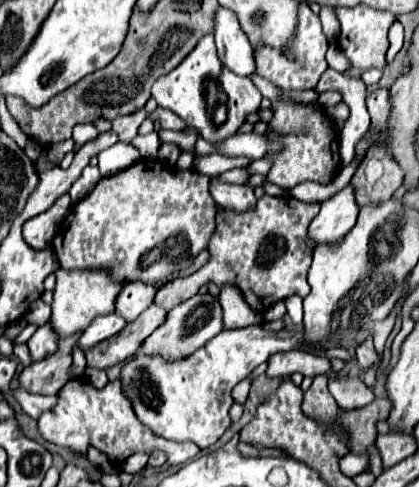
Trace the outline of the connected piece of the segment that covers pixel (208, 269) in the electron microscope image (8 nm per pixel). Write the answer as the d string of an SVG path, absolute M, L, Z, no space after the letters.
M265 194L249 212L219 212L217 232L211 238L211 260L187 278L173 280L155 294L155 304L171 310L175 304L195 296L201 286L213 280L217 286L233 284L243 292L247 304L265 312L271 304L285 300L291 294L305 298L309 294L307 270L311 266L311 242L307 240L307 224L317 216L319 202L301 202L297 198L279 198Z

